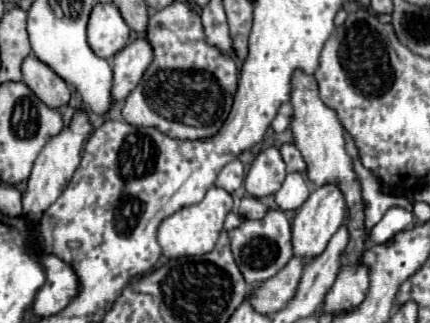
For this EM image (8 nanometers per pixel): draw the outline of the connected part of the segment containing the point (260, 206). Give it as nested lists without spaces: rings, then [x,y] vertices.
[[[243,197],[241,199],[241,207],[239,207],[239,215],[245,219],[263,219],[267,215],[269,207],[265,203],[261,203],[255,197]]]

